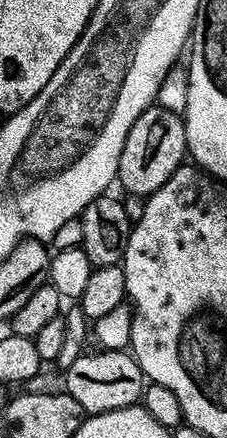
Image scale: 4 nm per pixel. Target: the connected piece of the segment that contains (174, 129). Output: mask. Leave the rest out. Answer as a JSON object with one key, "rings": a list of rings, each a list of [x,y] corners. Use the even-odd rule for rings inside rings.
{"rings":[[[161,104],[149,106],[136,120],[136,124],[132,124],[124,140],[118,161],[117,181],[122,182],[127,195],[149,196],[177,172],[187,154],[185,121],[179,115],[177,118],[172,111],[165,110]]]}

